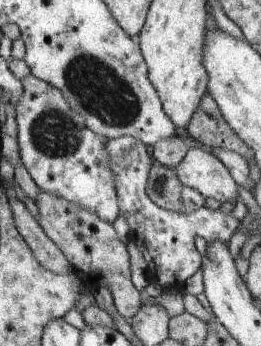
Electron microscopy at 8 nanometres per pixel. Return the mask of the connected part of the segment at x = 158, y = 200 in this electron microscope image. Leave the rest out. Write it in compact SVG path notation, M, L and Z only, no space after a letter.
M154 162L146 186L146 195L154 205L166 211L182 211L182 189L173 168Z

